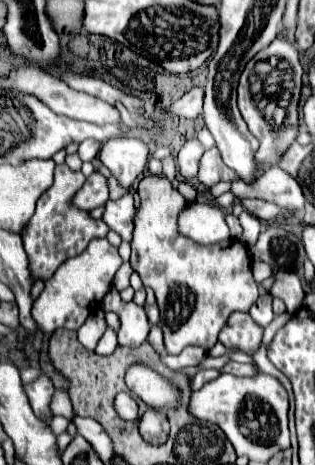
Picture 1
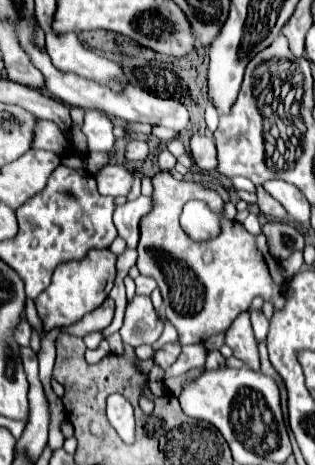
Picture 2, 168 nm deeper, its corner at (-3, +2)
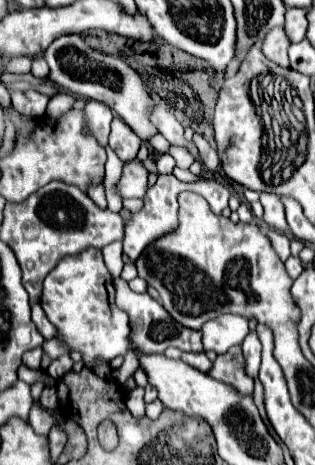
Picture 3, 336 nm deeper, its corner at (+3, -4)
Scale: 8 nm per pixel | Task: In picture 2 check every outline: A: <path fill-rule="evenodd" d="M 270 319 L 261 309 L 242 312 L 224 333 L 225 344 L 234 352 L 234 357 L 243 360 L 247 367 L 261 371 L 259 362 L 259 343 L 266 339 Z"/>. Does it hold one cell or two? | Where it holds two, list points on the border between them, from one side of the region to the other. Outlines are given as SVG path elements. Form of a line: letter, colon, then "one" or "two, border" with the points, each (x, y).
A: two, border (249, 311), (250, 325), (258, 343)

